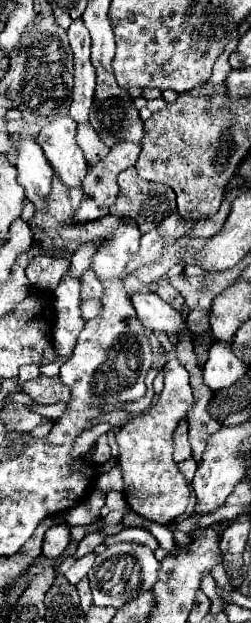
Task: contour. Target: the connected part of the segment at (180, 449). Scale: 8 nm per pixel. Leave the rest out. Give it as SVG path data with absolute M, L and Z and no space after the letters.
M181 421L181 425L175 431L175 453L173 459L177 463L191 459L191 445L189 445L189 435L187 435L187 421Z

